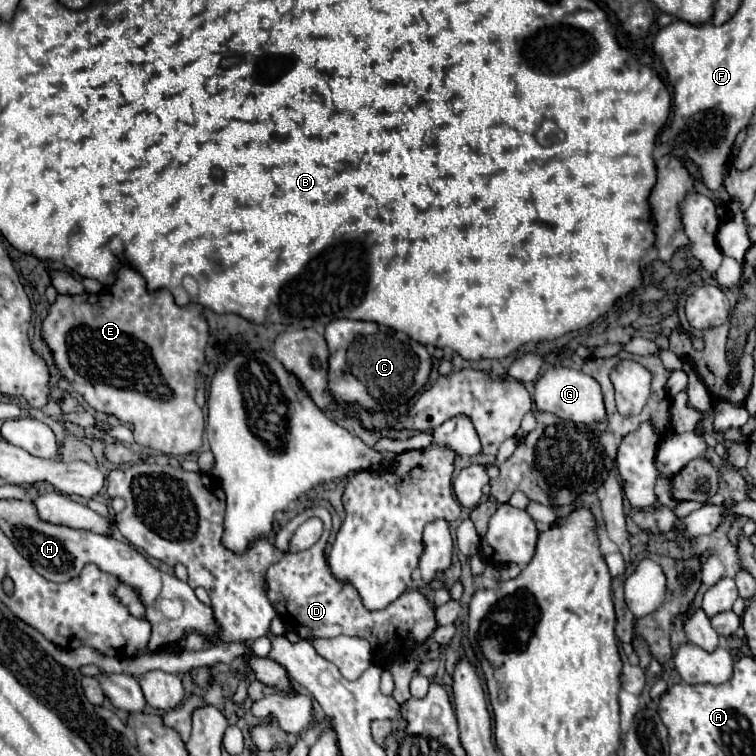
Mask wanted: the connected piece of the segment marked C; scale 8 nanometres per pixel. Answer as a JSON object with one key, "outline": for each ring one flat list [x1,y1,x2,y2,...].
{"outline":[[334,319,326,325,324,337,330,351,328,389,336,403,360,405,368,413,394,413,402,405,408,405,416,397,416,393,428,383,432,357,422,343,412,341,404,333,370,321]]}

